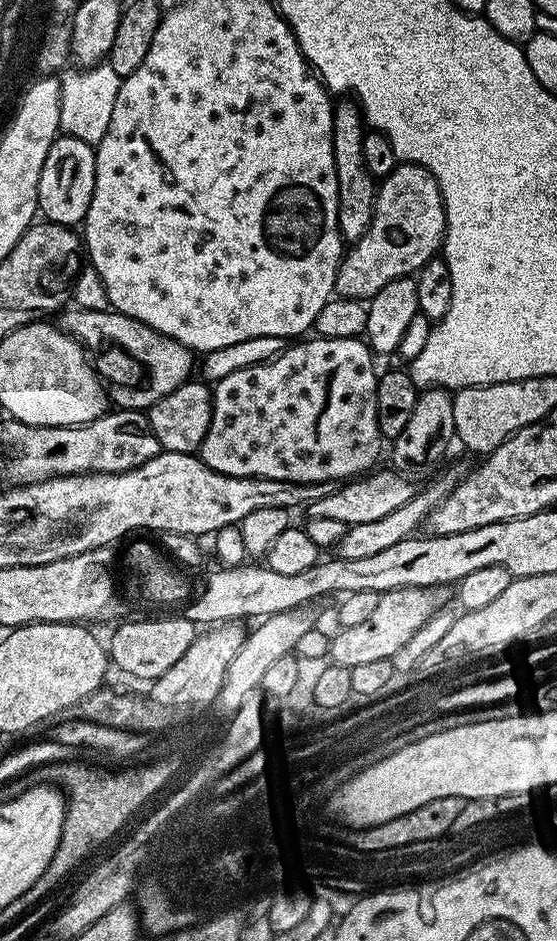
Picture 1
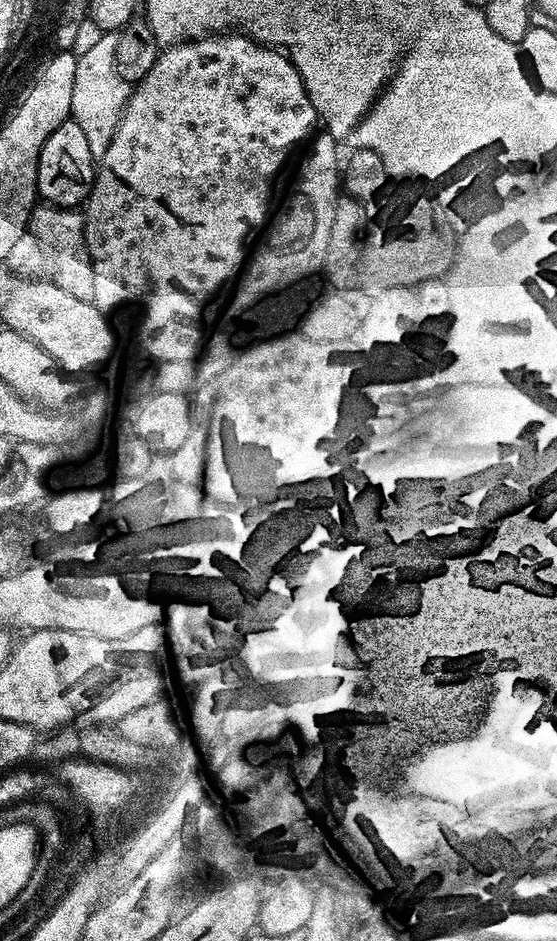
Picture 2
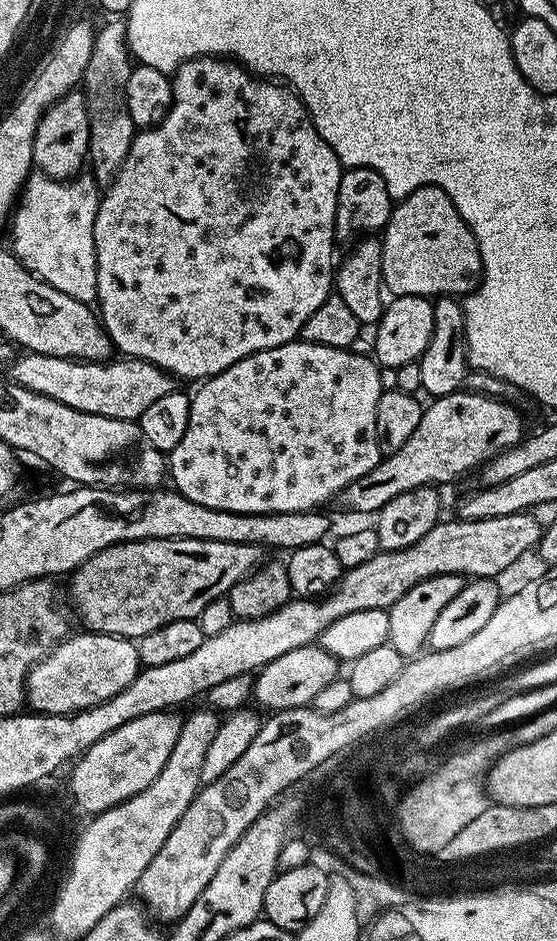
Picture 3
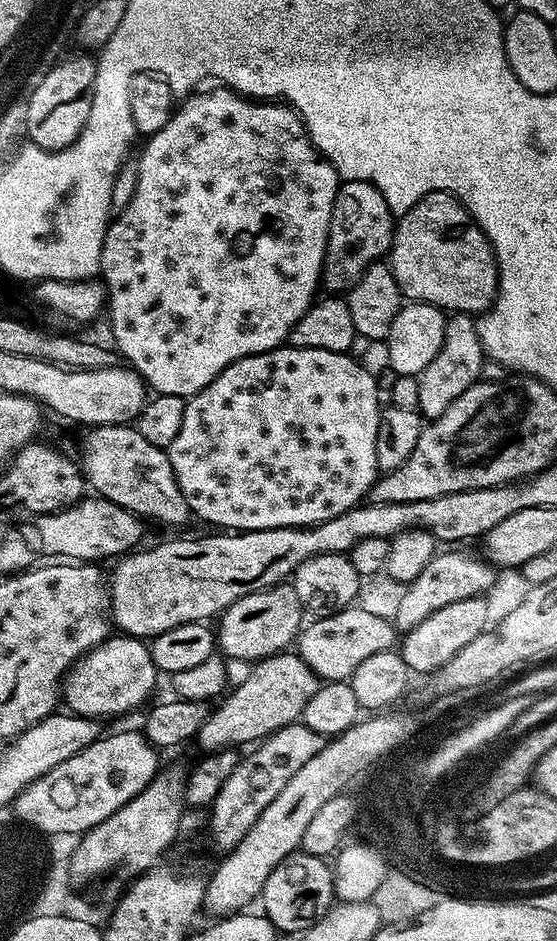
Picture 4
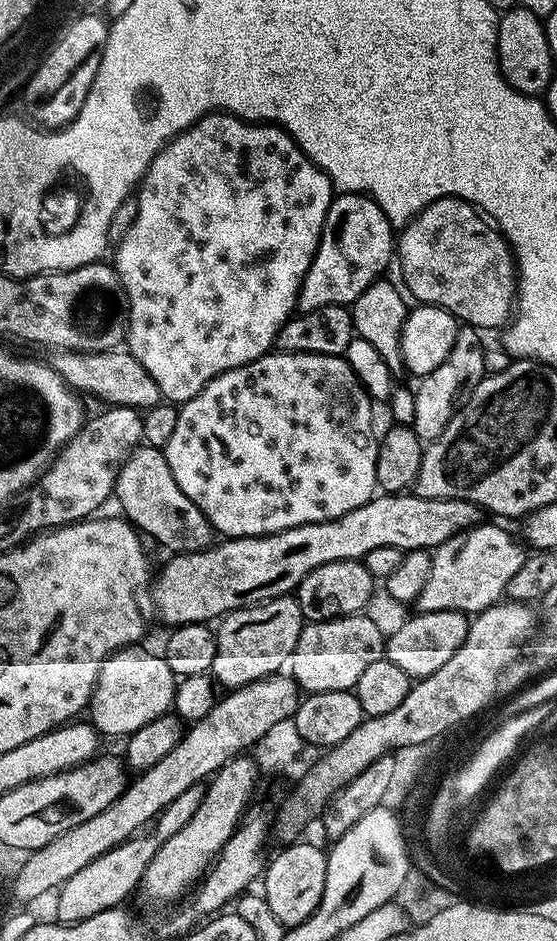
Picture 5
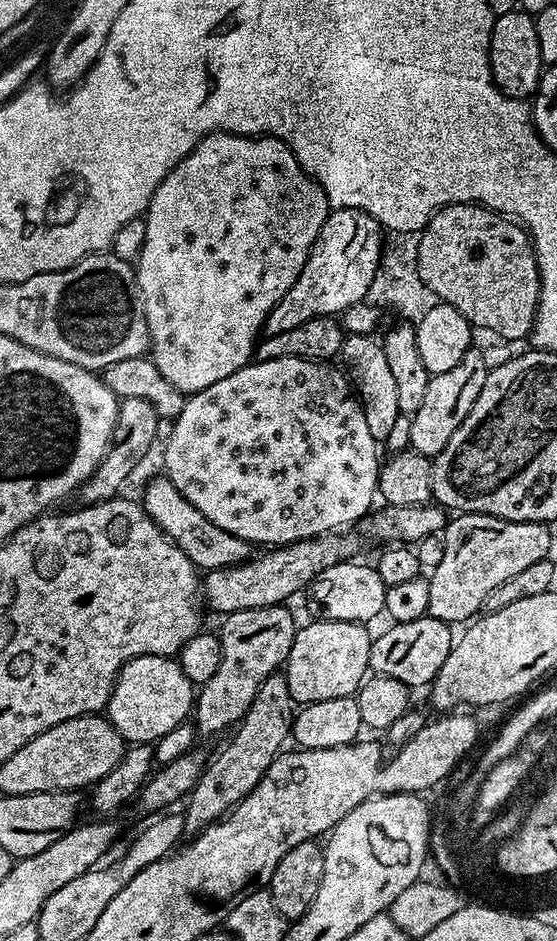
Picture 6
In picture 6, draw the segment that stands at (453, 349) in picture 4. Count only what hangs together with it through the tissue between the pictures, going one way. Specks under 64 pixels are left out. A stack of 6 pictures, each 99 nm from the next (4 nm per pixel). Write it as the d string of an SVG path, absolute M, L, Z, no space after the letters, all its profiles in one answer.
M473 346L466 354L462 354L462 362L458 362L458 366L446 370L446 374L432 376L426 386L422 406L418 406L418 410L411 417L409 440L411 451L429 458L438 455L442 446L450 442L454 430L462 426L462 418L470 414L470 406L474 406L478 394L482 394L482 386L486 383L488 374L481 349Z

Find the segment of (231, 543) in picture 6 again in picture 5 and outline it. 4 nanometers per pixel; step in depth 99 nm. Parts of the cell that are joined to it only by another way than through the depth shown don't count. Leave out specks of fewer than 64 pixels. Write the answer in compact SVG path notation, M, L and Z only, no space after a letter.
M138 446L130 453L120 467L114 500L115 503L120 503L119 511L133 528L143 533L149 541L157 540L162 547L169 548L169 553L204 552L213 547L212 525L208 523L202 510L198 510L198 506L194 506L194 502L190 502L190 498L182 494L182 489L178 482L174 482L174 474L170 474L170 466L159 448Z

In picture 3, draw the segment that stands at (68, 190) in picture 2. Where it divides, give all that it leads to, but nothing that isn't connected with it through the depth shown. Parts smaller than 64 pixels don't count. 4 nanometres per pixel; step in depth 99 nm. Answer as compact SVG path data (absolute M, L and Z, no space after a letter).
M83 91L67 92L60 100L56 100L44 111L38 122L32 151L33 165L51 180L73 179L89 159L91 120L90 100Z

